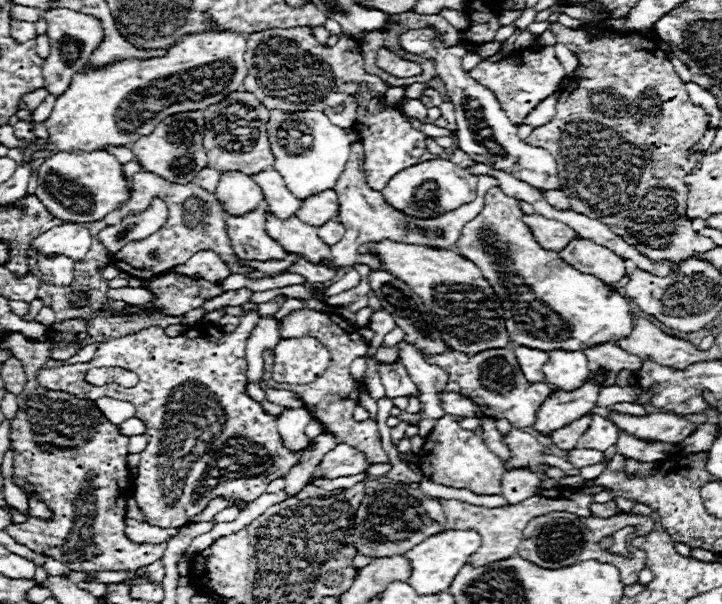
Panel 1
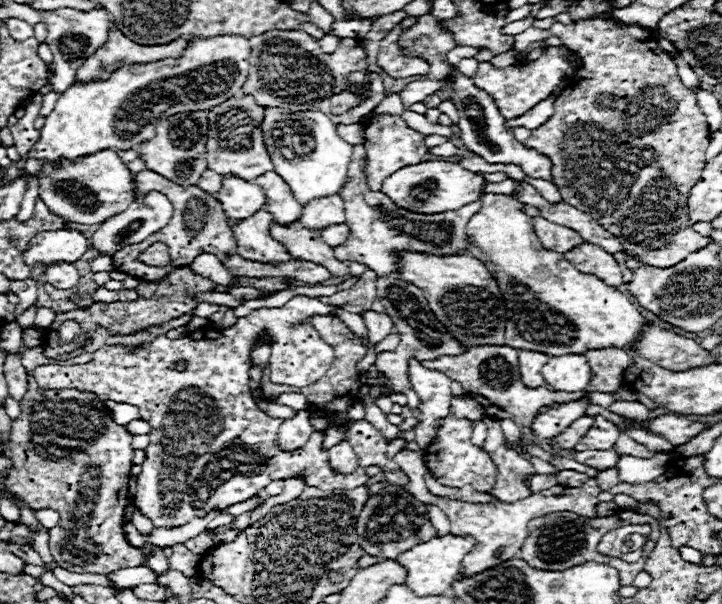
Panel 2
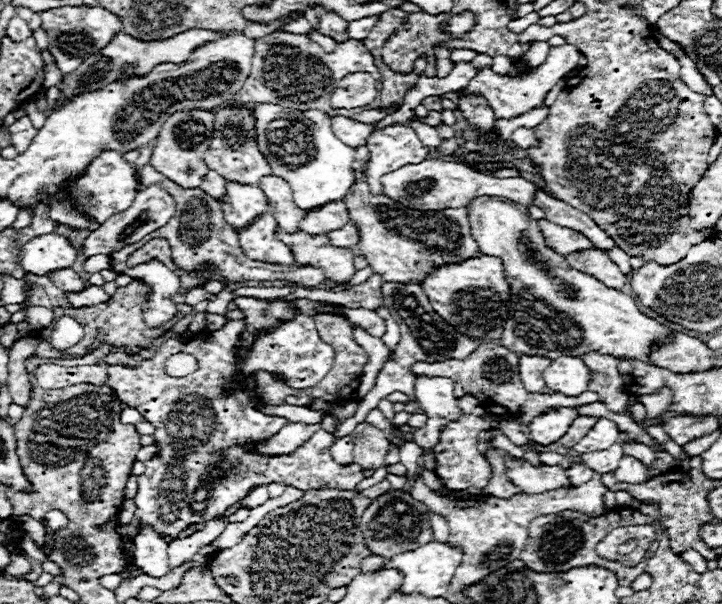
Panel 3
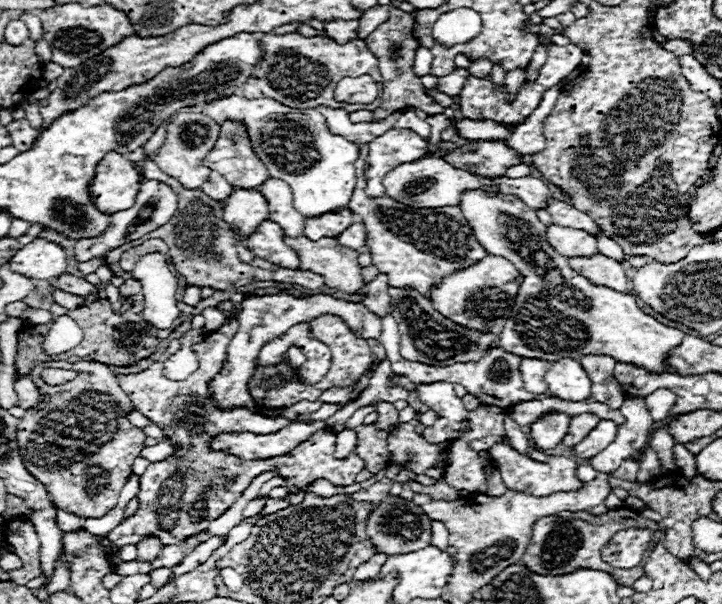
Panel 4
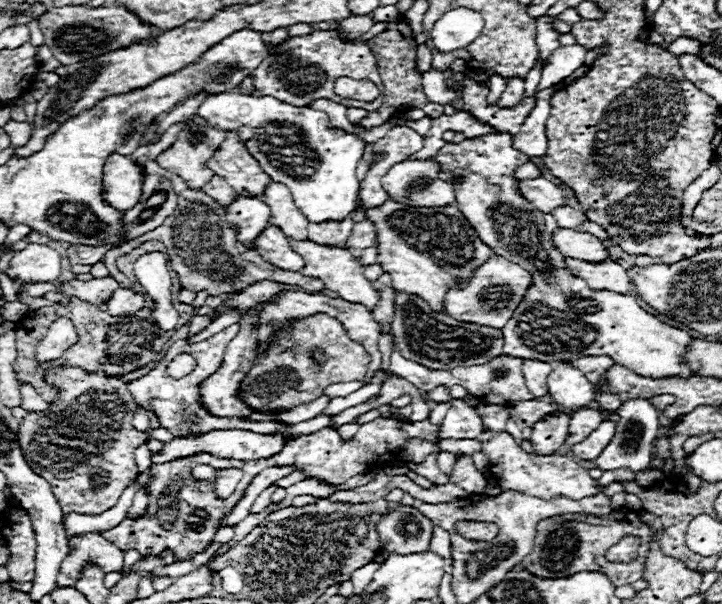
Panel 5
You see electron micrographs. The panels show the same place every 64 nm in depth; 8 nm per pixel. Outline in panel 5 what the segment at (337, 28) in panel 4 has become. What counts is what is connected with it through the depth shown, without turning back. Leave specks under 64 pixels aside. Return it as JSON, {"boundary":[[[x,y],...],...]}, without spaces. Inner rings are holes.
{"boundary":[[[370,14],[368,16],[350,16],[350,18],[344,18],[342,20],[342,30],[348,32],[352,38],[362,36],[372,26],[374,26],[374,18]]]}

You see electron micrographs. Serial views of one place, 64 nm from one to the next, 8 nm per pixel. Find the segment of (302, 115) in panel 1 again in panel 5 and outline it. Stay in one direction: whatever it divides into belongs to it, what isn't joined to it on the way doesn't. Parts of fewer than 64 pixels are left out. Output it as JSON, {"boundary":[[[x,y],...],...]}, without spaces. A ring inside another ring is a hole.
{"boundary":[[[228,92],[206,98],[198,108],[198,116],[206,118],[206,122],[218,130],[236,132],[242,144],[260,162],[262,170],[266,170],[274,182],[288,186],[294,204],[310,222],[342,220],[356,210],[360,190],[356,166],[366,142],[362,136],[328,128],[330,120],[326,112],[310,106],[290,106],[270,96]]]}

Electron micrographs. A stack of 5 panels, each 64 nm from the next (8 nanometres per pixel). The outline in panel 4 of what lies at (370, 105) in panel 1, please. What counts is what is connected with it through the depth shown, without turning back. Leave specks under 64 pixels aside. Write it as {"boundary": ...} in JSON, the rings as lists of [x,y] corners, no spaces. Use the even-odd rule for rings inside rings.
{"boundary":[[[388,130],[370,144],[368,168],[366,168],[366,196],[382,198],[386,196],[382,178],[386,172],[398,164],[412,162],[424,156],[426,142],[412,130]]]}

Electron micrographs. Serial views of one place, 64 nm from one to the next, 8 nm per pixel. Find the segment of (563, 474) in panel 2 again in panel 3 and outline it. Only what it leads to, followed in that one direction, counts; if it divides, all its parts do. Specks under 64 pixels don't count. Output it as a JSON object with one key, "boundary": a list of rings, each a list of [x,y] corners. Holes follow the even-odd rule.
{"boundary":[[[576,464],[568,470],[568,476],[572,486],[579,486],[591,479],[594,471],[587,467],[585,464]]]}

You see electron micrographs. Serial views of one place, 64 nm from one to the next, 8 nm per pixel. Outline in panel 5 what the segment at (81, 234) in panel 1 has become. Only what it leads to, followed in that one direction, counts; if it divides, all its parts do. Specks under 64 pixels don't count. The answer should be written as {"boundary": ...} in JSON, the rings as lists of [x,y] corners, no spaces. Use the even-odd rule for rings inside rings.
{"boundary":[[[28,244],[14,254],[6,274],[20,282],[54,282],[60,276],[60,254],[42,244]]]}

